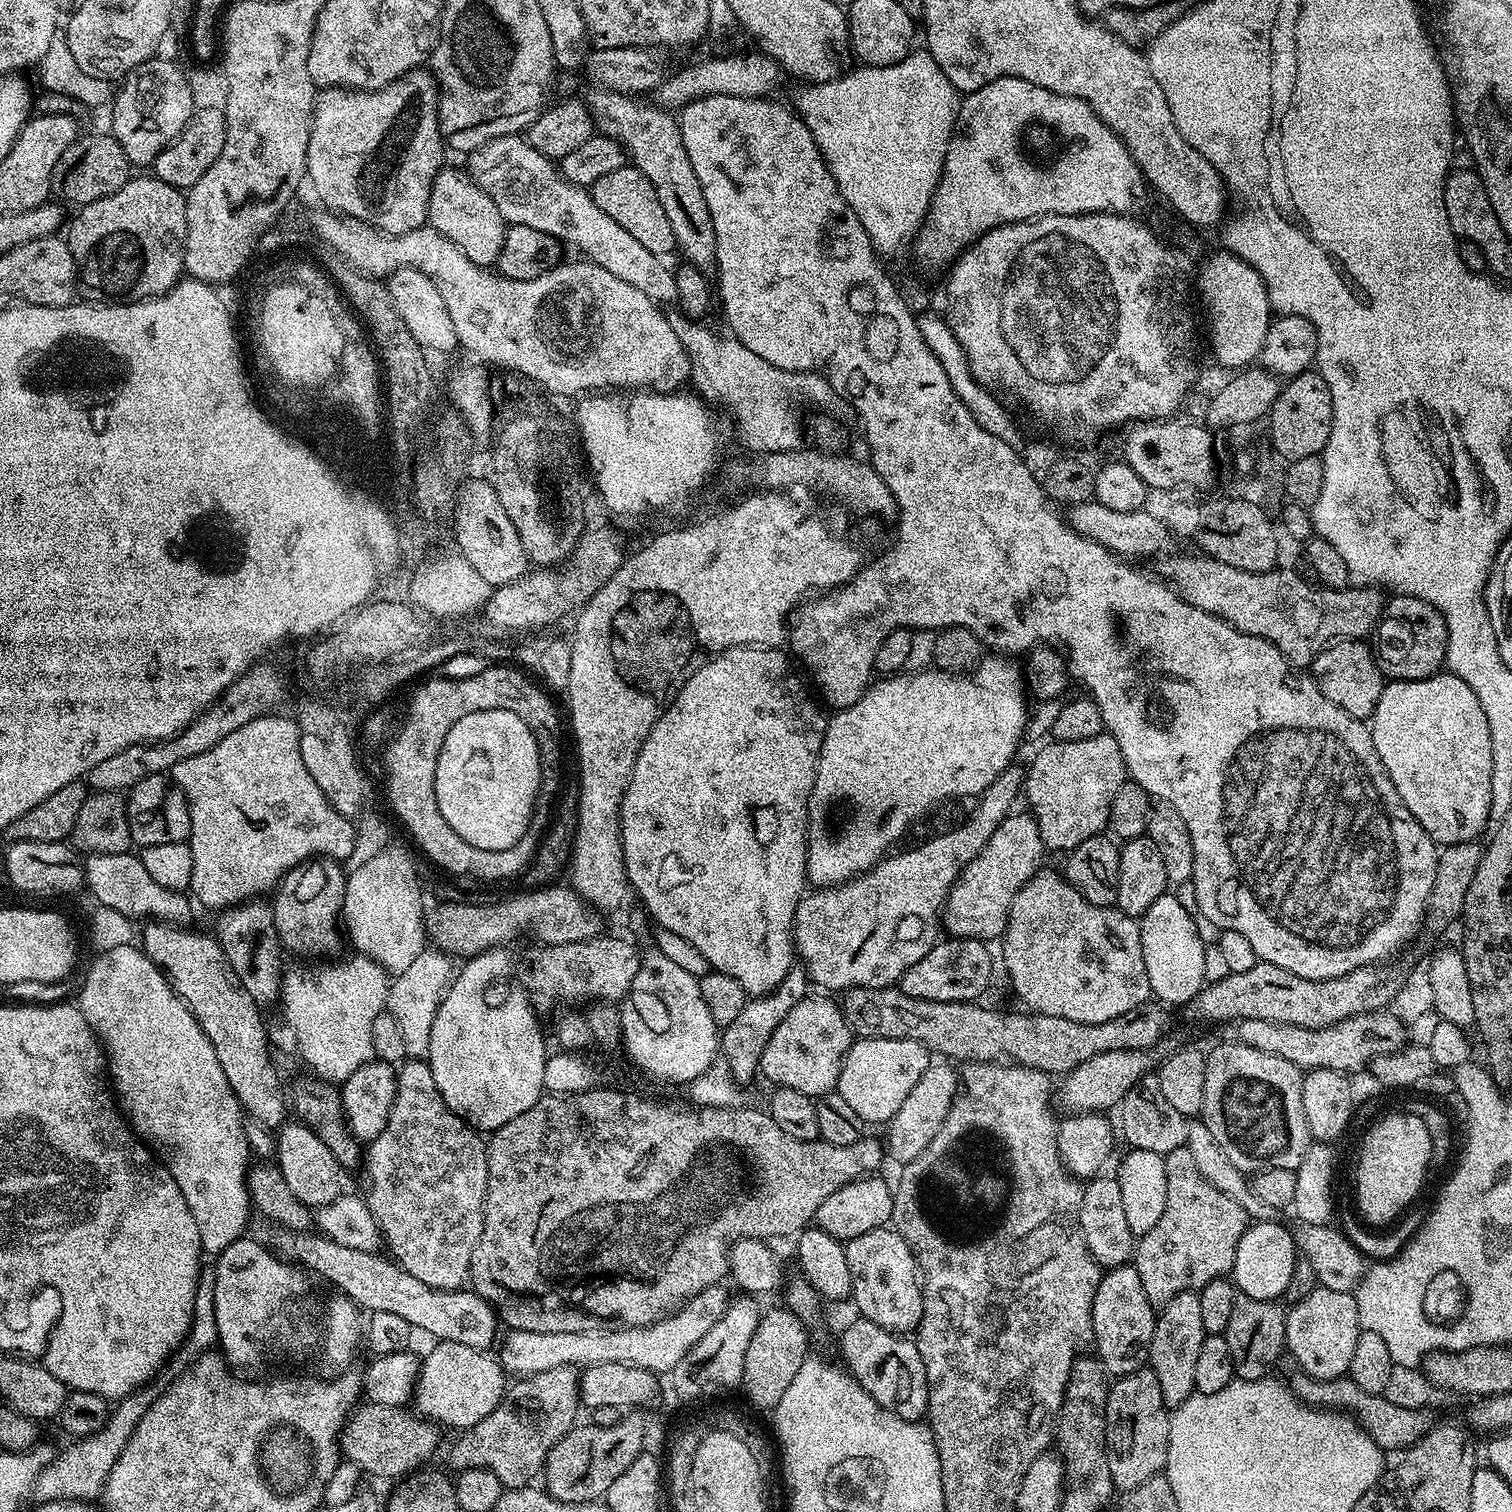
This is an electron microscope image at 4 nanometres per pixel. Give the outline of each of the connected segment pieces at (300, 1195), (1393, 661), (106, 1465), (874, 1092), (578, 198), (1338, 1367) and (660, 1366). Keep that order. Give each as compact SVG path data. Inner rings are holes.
M288 1122L279 1129L274 1160L282 1178L286 1178L286 1186L294 1190L294 1198L307 1204L309 1208L321 1208L342 1195L340 1183L343 1182L345 1173L334 1154L330 1154L330 1146L326 1146L326 1142L322 1142L322 1138L318 1138L318 1134L314 1134L314 1130L310 1130L305 1124Z
M1393 595L1384 605L1384 614L1374 629L1375 636L1374 651L1385 677L1392 680L1425 680L1445 667L1448 627L1444 615L1419 596Z
M148 1384L139 1391L124 1397L111 1411L106 1426L94 1435L83 1437L79 1444L61 1455L53 1457L50 1464L40 1472L33 1488L33 1497L39 1502L46 1501L95 1501L102 1493L106 1478L125 1449L126 1442L133 1436L138 1422L150 1405L156 1403L161 1387Z
M894 1038L857 1039L848 1047L835 1091L858 1113L865 1125L887 1125L898 1114L898 1106L906 1102L906 1094L918 1086L918 1078L926 1074L930 1063L929 1049L913 1040Z
M523 135L494 138L471 153L467 160L467 175L483 192L490 194L494 206L498 206L509 225L525 224L530 230L542 230L542 234L550 234L565 245L573 244L580 251L577 253L602 266L602 270L610 270L610 274L622 278L622 282L630 282L630 286L642 290L642 294L661 306L676 300L675 271L668 269L661 257L650 254L627 230L622 230L622 226L592 200L588 188L571 184L559 167L534 150Z
M1317 1286L1313 1292L1306 1294L1306 1298L1302 1298L1302 1302L1291 1305L1287 1309L1284 1325L1286 1326L1284 1342L1287 1355L1289 1357L1292 1355L1296 1359L1295 1367L1305 1376L1312 1376L1315 1380L1338 1380L1348 1376L1350 1358L1354 1358L1354 1345L1358 1342L1358 1334L1362 1330L1353 1293Z
M723 1287L707 1288L699 1292L694 1299L685 1300L675 1312L662 1320L656 1320L644 1328L629 1328L627 1326L604 1326L601 1332L589 1330L573 1330L570 1332L525 1332L511 1331L500 1348L498 1359L505 1373L513 1377L523 1378L533 1376L546 1370L554 1370L560 1366L583 1370L590 1366L598 1366L606 1362L618 1362L635 1368L645 1368L657 1374L671 1373L676 1363L690 1351L722 1318L722 1314L730 1303L730 1296L723 1292Z

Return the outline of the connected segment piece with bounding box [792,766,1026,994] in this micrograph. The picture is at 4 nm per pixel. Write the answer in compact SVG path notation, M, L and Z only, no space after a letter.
M1008 767L985 792L980 793L975 801L976 809L965 824L960 824L917 848L885 855L872 871L855 880L848 880L837 888L812 890L800 897L800 905L792 923L792 939L799 963L807 972L809 981L815 987L816 984L820 987L817 989L843 994L850 988L890 988L904 977L906 970L910 970L914 962L922 962L922 958L930 954L941 935L942 909L954 882L964 873L964 867L988 845L988 839L1005 816L1013 811L1012 803L1021 799L1026 772L1023 767L1016 767Z

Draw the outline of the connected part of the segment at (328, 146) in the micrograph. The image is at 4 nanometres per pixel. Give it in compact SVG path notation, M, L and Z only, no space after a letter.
M421 66L407 72L405 76L399 76L384 88L377 88L374 92L365 92L355 88L326 88L317 95L316 105L312 111L312 125L310 126L310 142L308 143L308 167L307 179L312 179L312 188L320 195L325 209L339 214L345 218L360 220L363 224L369 224L380 232L387 232L390 236L401 236L415 228L425 227L428 218L428 203L430 202L430 190L434 178L440 169L445 167L444 152L446 153L446 141L440 133L440 90L435 76L427 67Z

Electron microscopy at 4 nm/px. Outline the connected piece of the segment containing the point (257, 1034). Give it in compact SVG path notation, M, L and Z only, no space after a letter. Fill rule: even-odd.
M167 922L145 924L148 925L144 928L142 950L160 967L169 986L192 1011L206 1038L210 1038L241 1109L265 1128L279 1129L285 1123L284 1115L290 1112L290 1104L284 1101L284 1088L268 1053L261 1009L246 994L246 986L238 982L238 974L234 974L234 966L230 966L219 940L209 933L207 936L204 932L191 932L188 926Z

